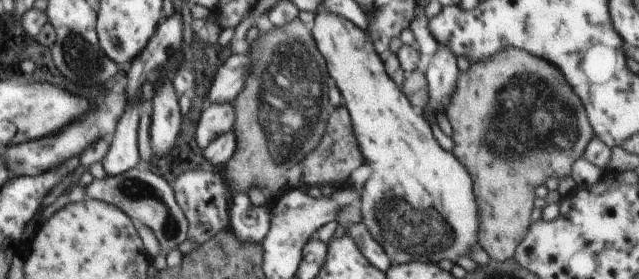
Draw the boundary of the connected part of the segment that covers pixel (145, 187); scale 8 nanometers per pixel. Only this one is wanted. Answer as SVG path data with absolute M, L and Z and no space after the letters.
M134 167L116 177L94 178L84 189L86 197L118 206L133 219L135 225L144 224L152 230L161 245L161 252L152 259L156 263L164 261L166 255L178 248L178 245L184 243L188 237L189 225L176 201L173 187L164 177L156 175L151 170L141 171Z

